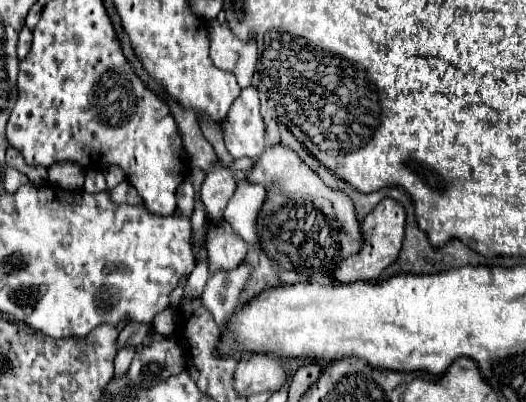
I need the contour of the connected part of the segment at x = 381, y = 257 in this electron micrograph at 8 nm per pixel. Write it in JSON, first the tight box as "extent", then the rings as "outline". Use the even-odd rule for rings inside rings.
{"extent":[332,198,404,282],"outline":[[[384,198],[362,222],[360,222],[360,232],[362,232],[362,248],[358,254],[344,258],[338,268],[332,272],[334,282],[356,282],[356,280],[378,280],[384,268],[388,268],[396,258],[402,248],[402,232],[404,232],[404,208],[392,200]]]}

